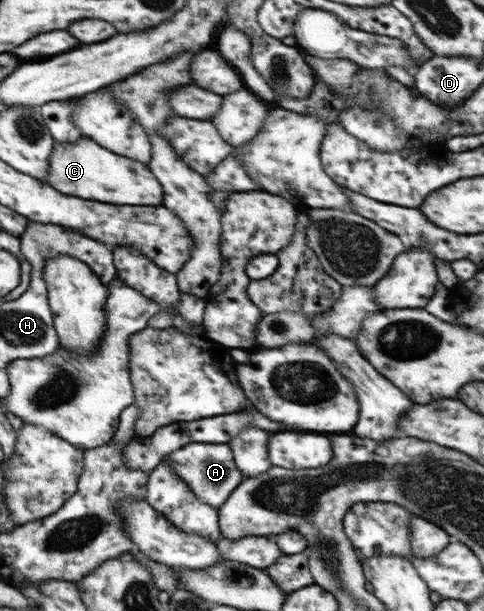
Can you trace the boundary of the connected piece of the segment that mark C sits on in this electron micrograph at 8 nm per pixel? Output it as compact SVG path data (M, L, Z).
M78 138L75 142L55 141L50 153L48 175L44 184L60 193L80 199L116 205L162 206L163 185L154 177L149 166L106 149L92 138Z

